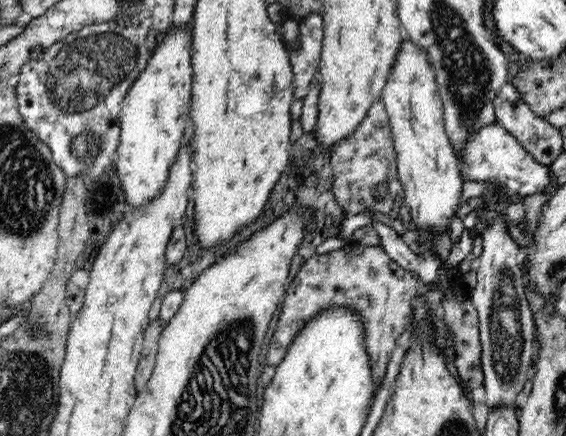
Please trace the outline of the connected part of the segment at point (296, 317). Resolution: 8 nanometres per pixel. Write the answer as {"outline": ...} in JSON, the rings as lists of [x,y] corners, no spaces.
{"outline":[[[351,243],[351,248],[346,251],[315,252],[288,284],[284,301],[278,310],[280,316],[277,327],[268,347],[268,364],[275,367],[282,361],[286,348],[292,344],[292,339],[300,333],[309,317],[315,316],[322,308],[342,304],[356,308],[362,314],[367,332],[366,348],[370,354],[377,390],[382,383],[394,341],[408,328],[412,297],[418,292],[427,293],[430,286],[423,283],[414,272],[404,270],[390,260],[379,245],[359,246]]]}

